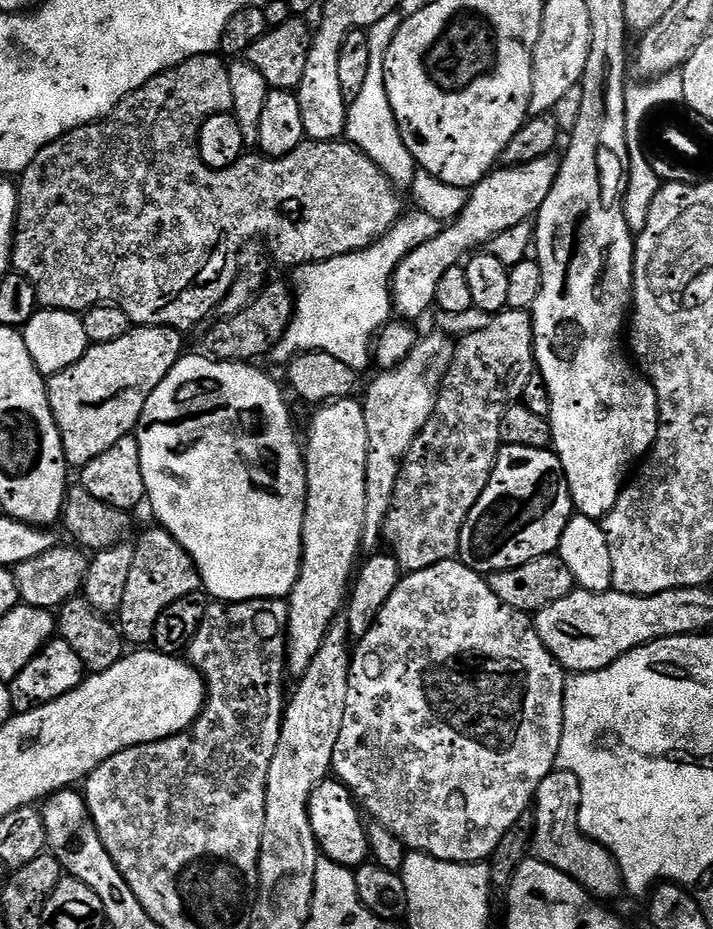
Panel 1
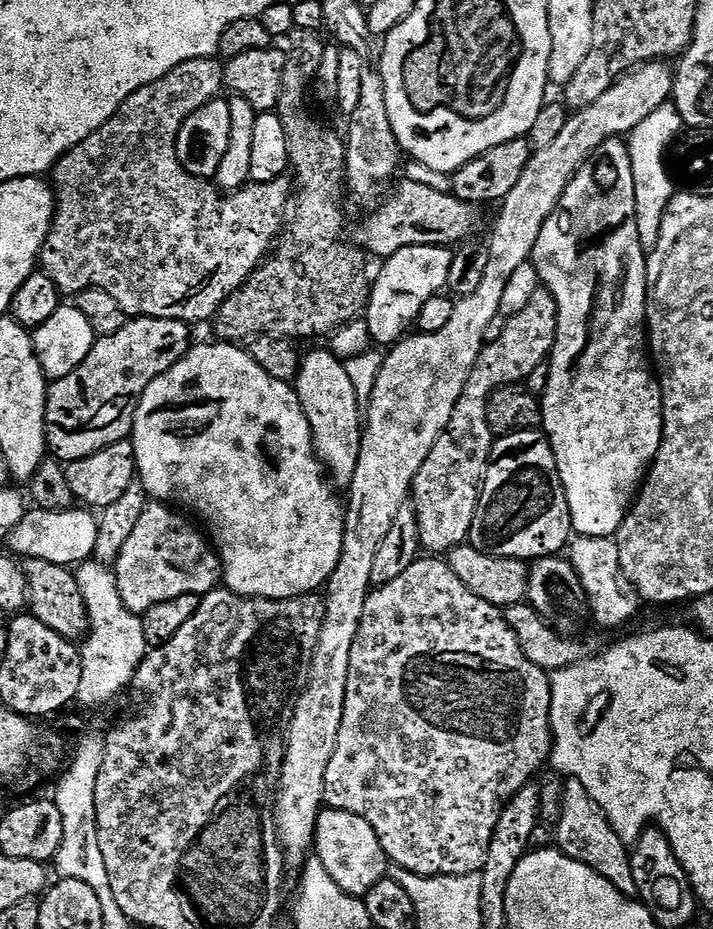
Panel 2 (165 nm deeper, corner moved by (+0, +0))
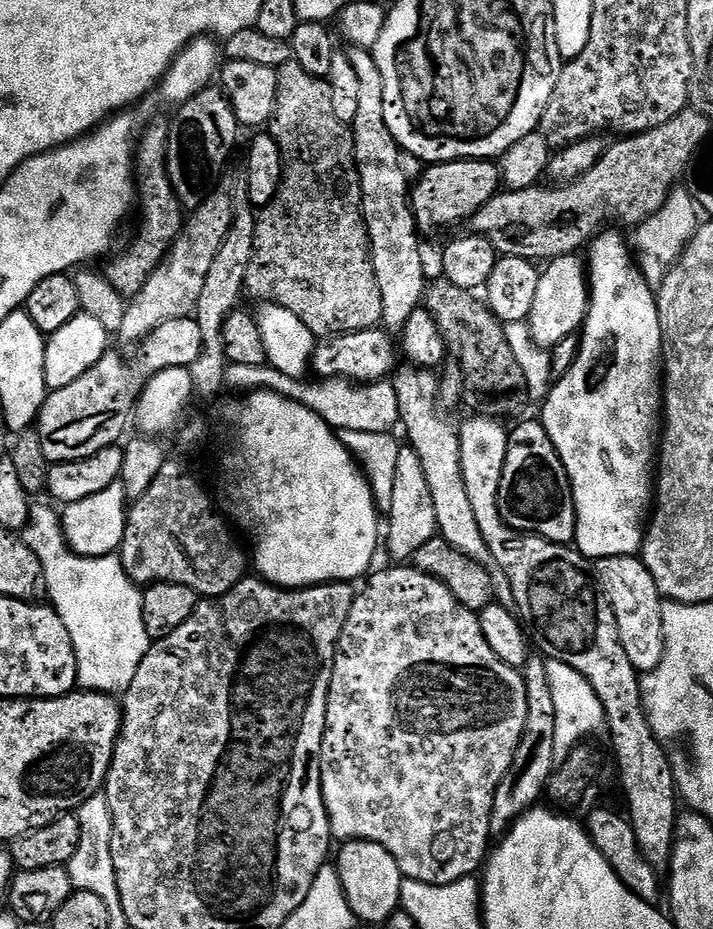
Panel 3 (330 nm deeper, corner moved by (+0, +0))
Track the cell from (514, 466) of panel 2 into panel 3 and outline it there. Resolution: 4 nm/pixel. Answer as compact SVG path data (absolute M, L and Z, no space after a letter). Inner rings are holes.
M539 419L523 420L508 433L506 462L502 466L502 482L498 490L498 506L504 524L516 532L540 536L552 544L571 545L576 539L572 483L568 480L562 458L558 458L558 450L554 450L554 442L550 442L550 434L546 434L543 423Z

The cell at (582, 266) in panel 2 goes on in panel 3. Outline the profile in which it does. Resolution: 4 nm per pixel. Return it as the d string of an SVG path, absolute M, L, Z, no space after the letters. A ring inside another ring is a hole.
M604 230L587 245L586 267L588 269L588 313L584 318L584 326L578 336L576 356L572 359L570 370L559 377L548 390L547 399L543 401L544 416L542 423L546 434L550 434L550 442L554 442L554 450L558 450L558 458L562 458L562 466L566 470L568 480L572 483L574 506L576 507L576 551L595 562L602 558L615 556L635 556L643 549L646 517L654 500L654 465L658 460L658 433L662 428L662 326L658 318L656 292L648 285L634 259L633 249L619 236L616 230Z

